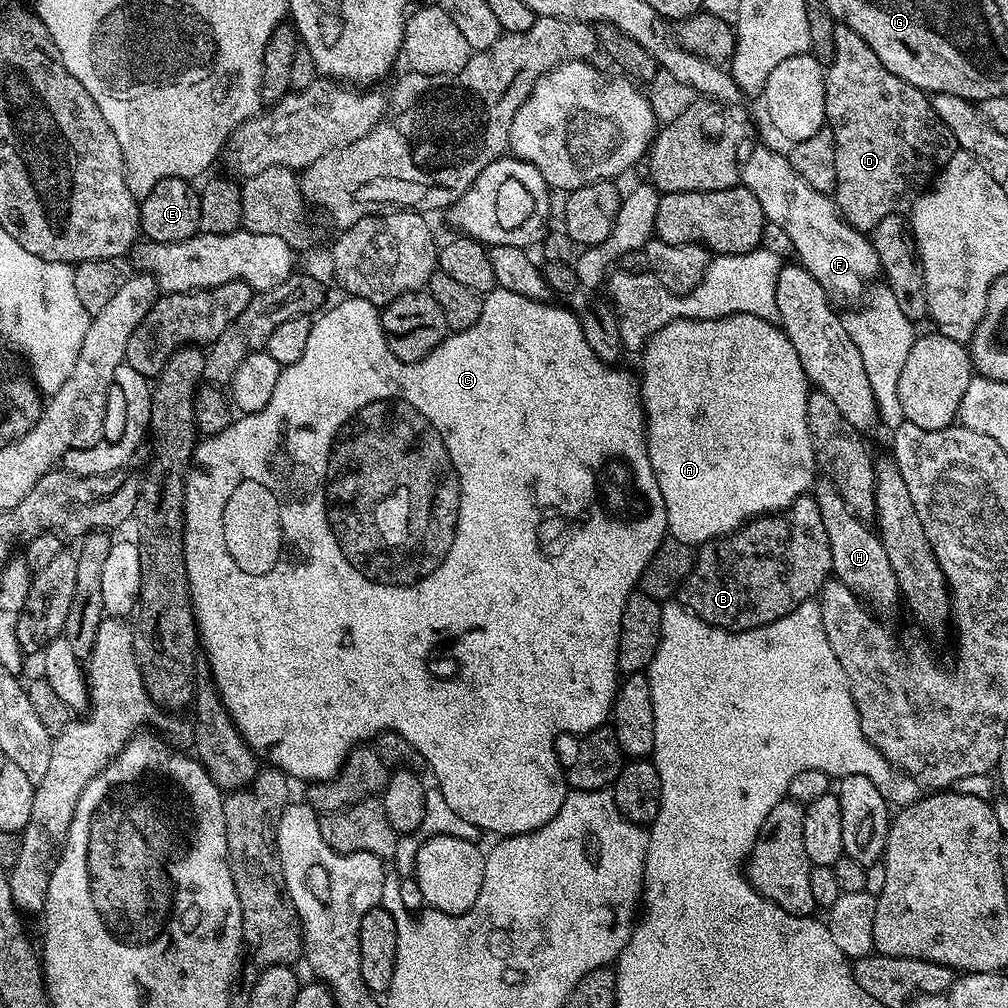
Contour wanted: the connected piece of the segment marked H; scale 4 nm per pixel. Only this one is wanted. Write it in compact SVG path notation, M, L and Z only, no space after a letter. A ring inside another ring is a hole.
M824 478L815 485L814 498L822 514L822 524L826 526L826 536L830 538L832 576L873 609L892 608L896 603L899 605L902 597L898 578L894 574L894 566L890 566L890 558L886 558L879 535L852 513L831 480Z

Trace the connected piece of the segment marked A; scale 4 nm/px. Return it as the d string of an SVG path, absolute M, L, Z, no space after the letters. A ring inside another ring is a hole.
M734 314L713 320L694 320L691 321L690 328L692 328L692 348L686 349L684 356L680 353L684 348L682 341L664 340L674 331L673 325L667 324L662 326L662 330L655 332L651 342L645 344L642 349L645 364L641 366L640 372L638 371L638 379L640 395L644 402L644 422L650 464L654 466L654 478L658 478L658 488L662 490L662 498L666 502L666 518L671 539L689 546L699 546L730 535L758 516L785 511L798 497L805 495L817 483L818 465L806 416L806 402L810 391L808 376L802 370L802 362L798 362L798 350L794 350L794 342L790 342L783 327L779 323L763 320L754 314ZM683 360L684 376L680 372L676 372L676 364L682 363ZM671 380L676 384L680 384L684 380L684 388L668 388L665 390L664 396L648 396L652 392L652 383L668 384Z

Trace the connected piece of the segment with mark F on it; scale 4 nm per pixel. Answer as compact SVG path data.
M756 148L749 156L747 153L740 170L740 178L743 187L749 188L758 198L758 202L762 202L765 221L777 223L785 230L800 267L805 268L821 284L829 297L841 296L844 300L852 300L860 295L863 297L877 283L876 276L881 275L880 259L871 239L844 219L835 199L829 193L814 190L814 186L807 184L794 170L783 151L780 153L772 148Z

